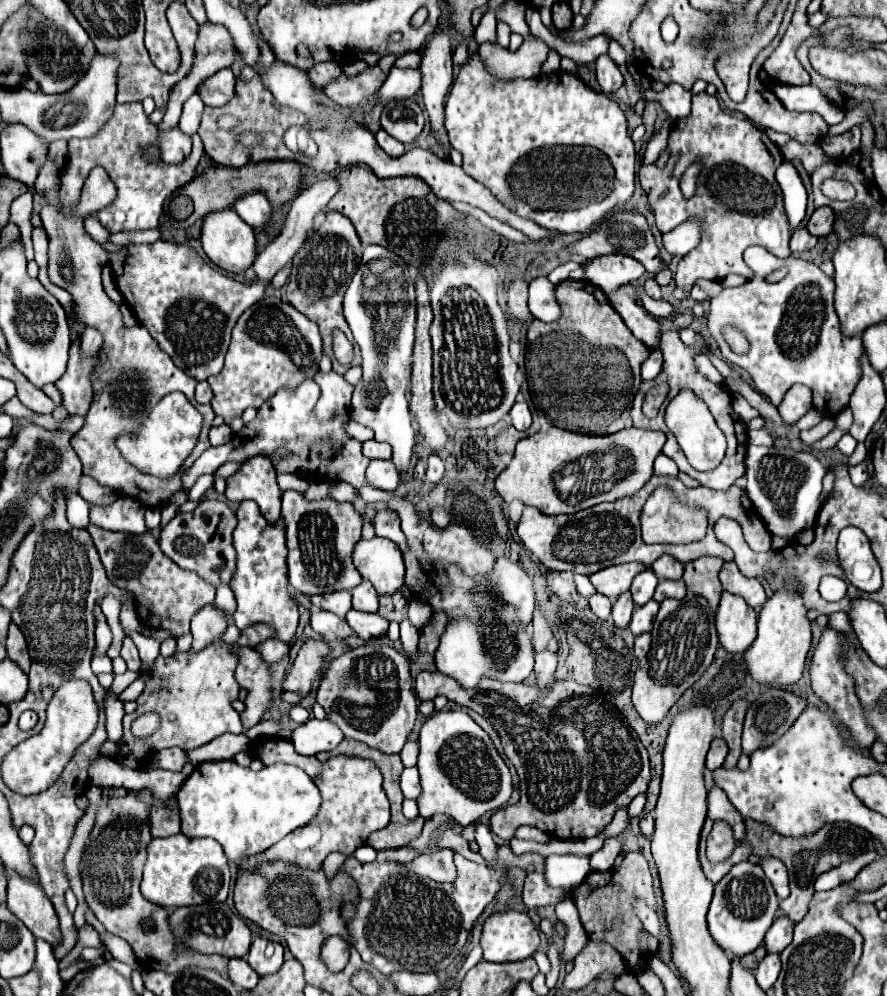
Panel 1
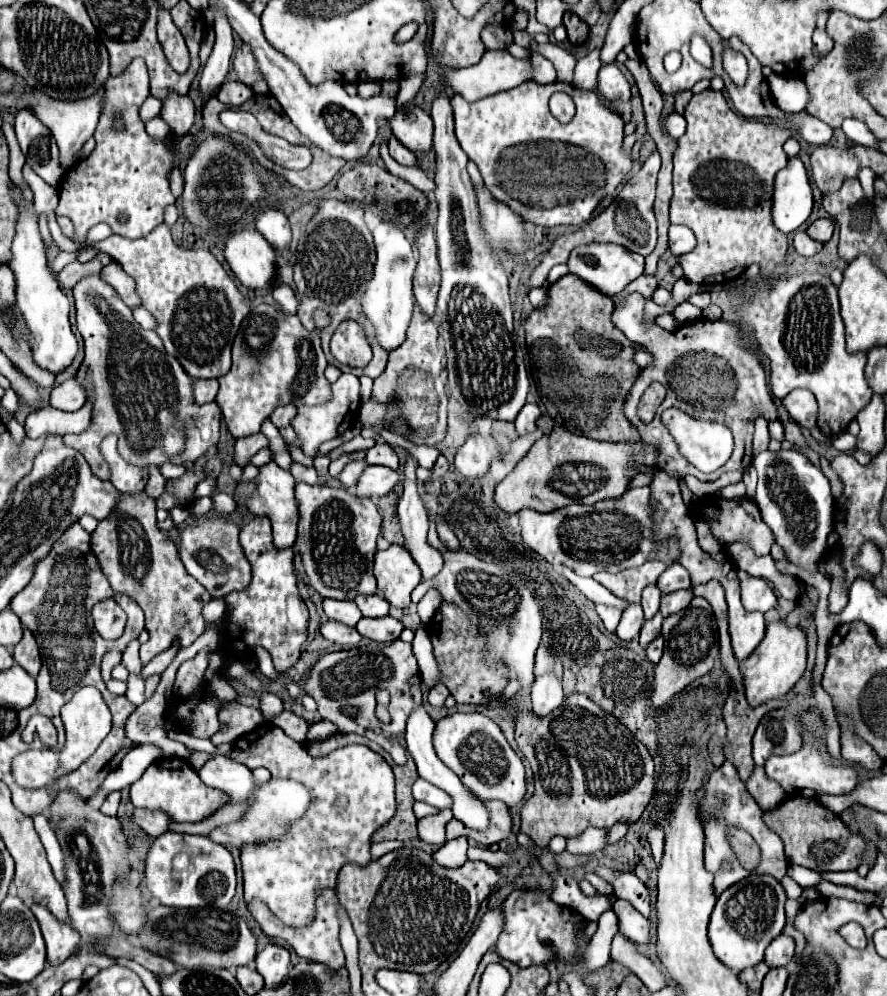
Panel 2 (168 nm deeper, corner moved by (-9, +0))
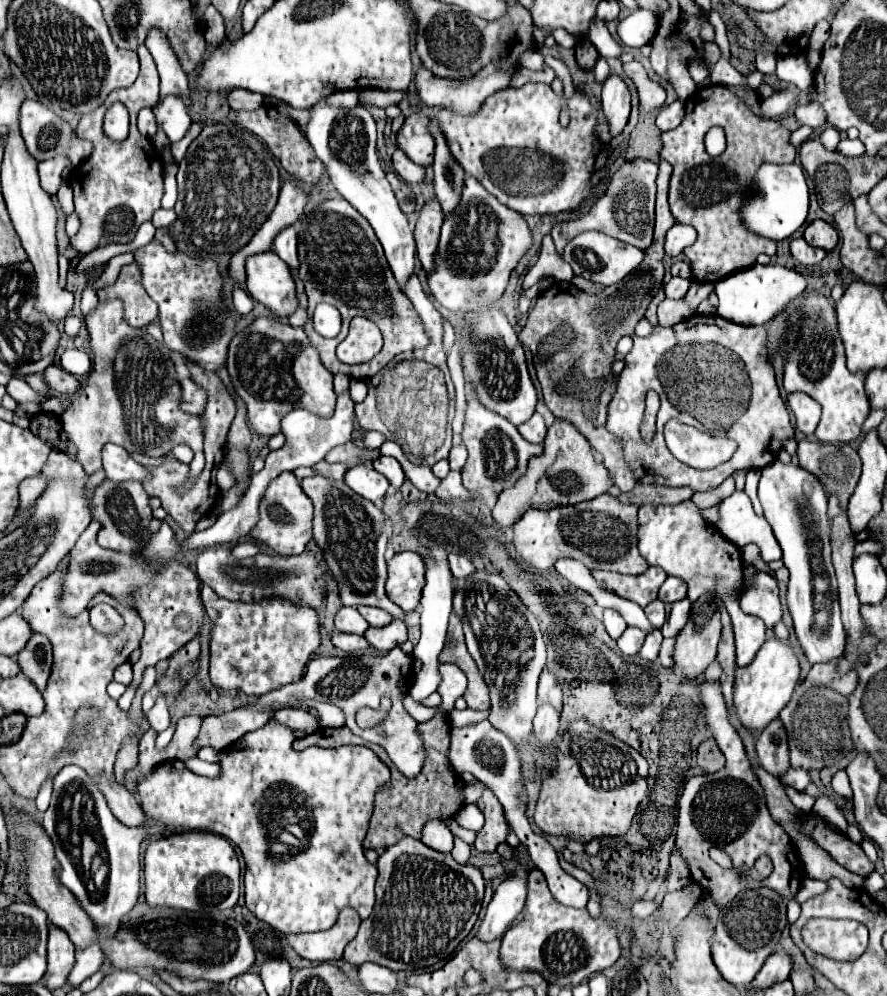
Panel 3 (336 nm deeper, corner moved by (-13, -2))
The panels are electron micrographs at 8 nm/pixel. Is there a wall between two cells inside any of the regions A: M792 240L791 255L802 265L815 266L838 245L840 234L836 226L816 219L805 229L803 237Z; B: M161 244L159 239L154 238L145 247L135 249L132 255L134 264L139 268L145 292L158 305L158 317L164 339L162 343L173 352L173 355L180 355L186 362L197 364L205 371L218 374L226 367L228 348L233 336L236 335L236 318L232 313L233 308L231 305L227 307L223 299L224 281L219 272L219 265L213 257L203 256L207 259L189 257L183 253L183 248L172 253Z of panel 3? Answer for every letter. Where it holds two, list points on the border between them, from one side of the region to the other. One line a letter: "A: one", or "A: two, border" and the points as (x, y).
A: two, border (803, 236), (812, 246), (819, 246), (826, 252)
B: one

